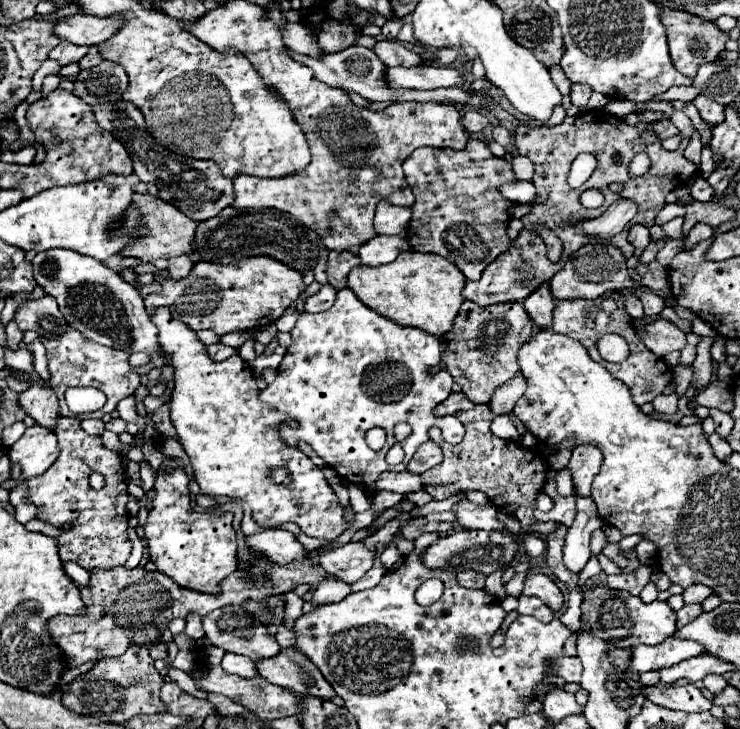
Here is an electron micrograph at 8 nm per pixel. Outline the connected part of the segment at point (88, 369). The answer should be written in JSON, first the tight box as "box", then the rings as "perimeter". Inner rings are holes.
{"box":[45,328,141,420],"perimeter":[[[69,328],[57,340],[47,342],[45,348],[47,348],[47,360],[49,360],[49,372],[51,372],[49,386],[53,388],[53,392],[59,398],[61,416],[75,416],[79,420],[83,420],[83,418],[103,418],[105,414],[115,410],[119,400],[123,400],[125,396],[131,396],[135,392],[135,388],[141,384],[139,374],[129,364],[127,352],[95,344],[95,342],[83,338],[83,334],[75,328]],[[71,386],[93,386],[107,396],[107,404],[103,408],[95,410],[95,412],[89,412],[89,414],[73,414],[65,404],[65,390],[71,388]]]}

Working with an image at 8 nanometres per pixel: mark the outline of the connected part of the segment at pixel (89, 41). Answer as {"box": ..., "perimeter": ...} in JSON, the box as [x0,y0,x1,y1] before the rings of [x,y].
{"box":[53,14,119,46],"perimeter":[[[75,14],[55,24],[53,34],[59,40],[67,40],[71,44],[97,46],[103,40],[111,38],[111,32],[115,32],[115,28],[119,28],[119,20],[99,20],[95,16]]]}

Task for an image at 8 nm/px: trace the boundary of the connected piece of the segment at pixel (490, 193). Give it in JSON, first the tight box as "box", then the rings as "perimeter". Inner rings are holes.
{"box":[403,140,515,280],"perimeter":[[[469,140],[463,150],[451,148],[417,148],[405,162],[403,162],[405,178],[411,184],[415,194],[413,204],[413,218],[407,230],[407,240],[415,252],[423,254],[439,254],[451,264],[455,264],[467,280],[479,280],[483,270],[503,252],[511,248],[511,240],[507,236],[509,224],[509,206],[511,202],[505,200],[499,192],[499,186],[505,182],[515,180],[511,164],[501,158],[493,158],[487,144],[481,140]]]}

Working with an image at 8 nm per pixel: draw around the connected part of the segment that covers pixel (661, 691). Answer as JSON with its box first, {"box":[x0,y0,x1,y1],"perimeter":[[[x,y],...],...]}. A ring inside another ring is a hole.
{"box":[643,684,711,712],"perimeter":[[[693,684],[685,686],[643,686],[643,696],[651,700],[657,706],[663,708],[673,708],[673,710],[683,710],[683,712],[705,712],[711,710],[711,700],[707,700],[701,690]]]}

